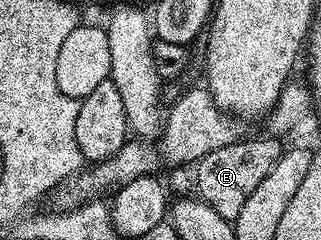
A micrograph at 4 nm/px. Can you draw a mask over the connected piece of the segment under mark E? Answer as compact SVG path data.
M243 137L237 143L224 145L220 149L212 149L212 153L199 159L193 168L193 190L197 198L212 205L212 209L216 209L220 217L232 221L240 217L240 208L244 206L244 201L248 201L248 196L256 189L256 185L260 185L260 181L268 177L272 165L276 165L283 150L283 144L278 144L274 139L249 137Z

